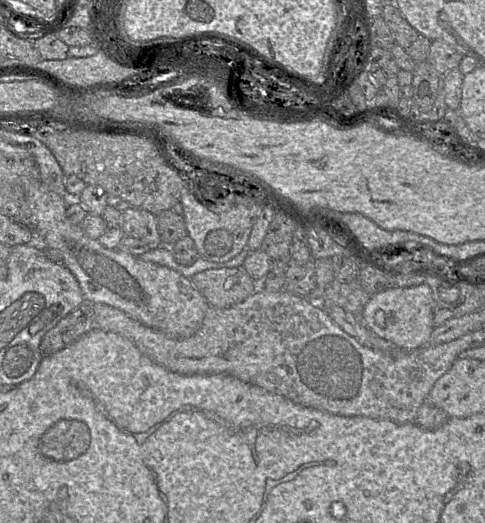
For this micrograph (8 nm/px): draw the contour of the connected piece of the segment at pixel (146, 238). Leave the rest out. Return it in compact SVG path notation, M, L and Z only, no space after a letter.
M130 206L122 212L121 229L125 236L145 242L149 249L156 249L163 245L157 228L156 215L149 211Z

